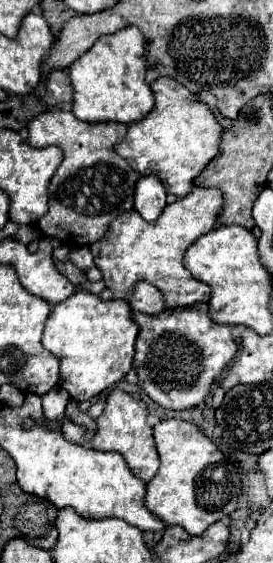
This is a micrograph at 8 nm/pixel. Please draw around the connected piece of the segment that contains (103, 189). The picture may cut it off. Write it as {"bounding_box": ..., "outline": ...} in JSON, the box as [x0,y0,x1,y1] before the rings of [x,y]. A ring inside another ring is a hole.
{"bounding_box":[28,109,140,245],"outline":[[[62,109],[40,113],[28,123],[28,143],[34,147],[56,145],[64,151],[64,159],[48,185],[50,211],[38,221],[44,237],[60,239],[62,245],[68,241],[70,245],[90,245],[104,237],[114,217],[132,209],[134,185],[140,175],[114,151],[124,133],[126,125],[122,123],[84,123],[72,111]]]}

